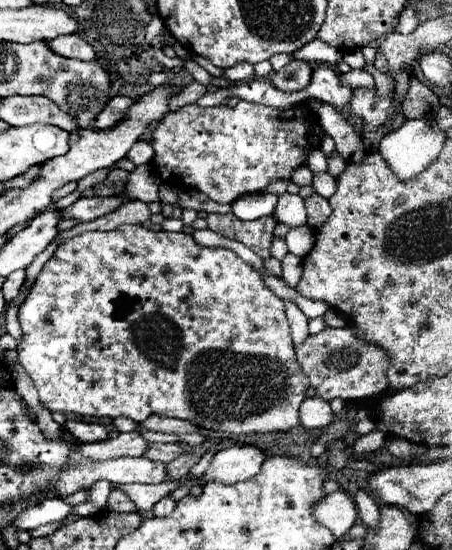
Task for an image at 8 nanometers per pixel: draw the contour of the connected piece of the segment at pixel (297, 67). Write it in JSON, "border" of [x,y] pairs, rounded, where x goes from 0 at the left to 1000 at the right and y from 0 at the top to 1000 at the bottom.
{"border":[[[644,109],[631,124],[622,124],[617,131],[608,131],[608,138],[604,138],[600,149],[617,164],[653,167],[653,164],[679,160],[684,149],[688,149],[688,138],[692,138],[692,116],[688,113]]]}

